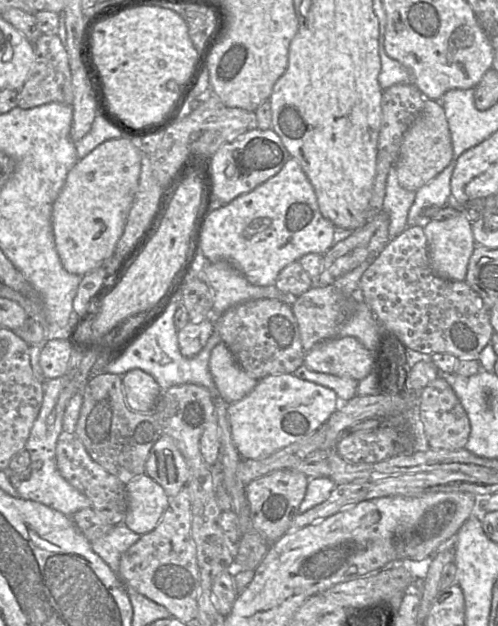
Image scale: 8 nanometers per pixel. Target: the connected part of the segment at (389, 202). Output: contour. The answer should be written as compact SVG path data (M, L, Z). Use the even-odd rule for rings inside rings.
M395 169L388 175L382 211L389 216L389 241L400 235L407 227L407 217L415 199L416 191L401 187Z

